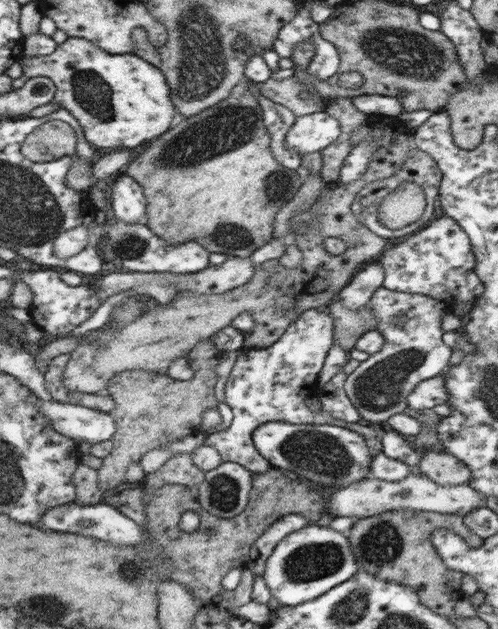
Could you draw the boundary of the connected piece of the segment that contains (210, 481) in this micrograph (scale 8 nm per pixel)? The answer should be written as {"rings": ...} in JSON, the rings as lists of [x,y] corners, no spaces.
{"rings":[[[222,462],[198,485],[198,504],[219,518],[237,517],[248,505],[252,473],[236,462]]]}

